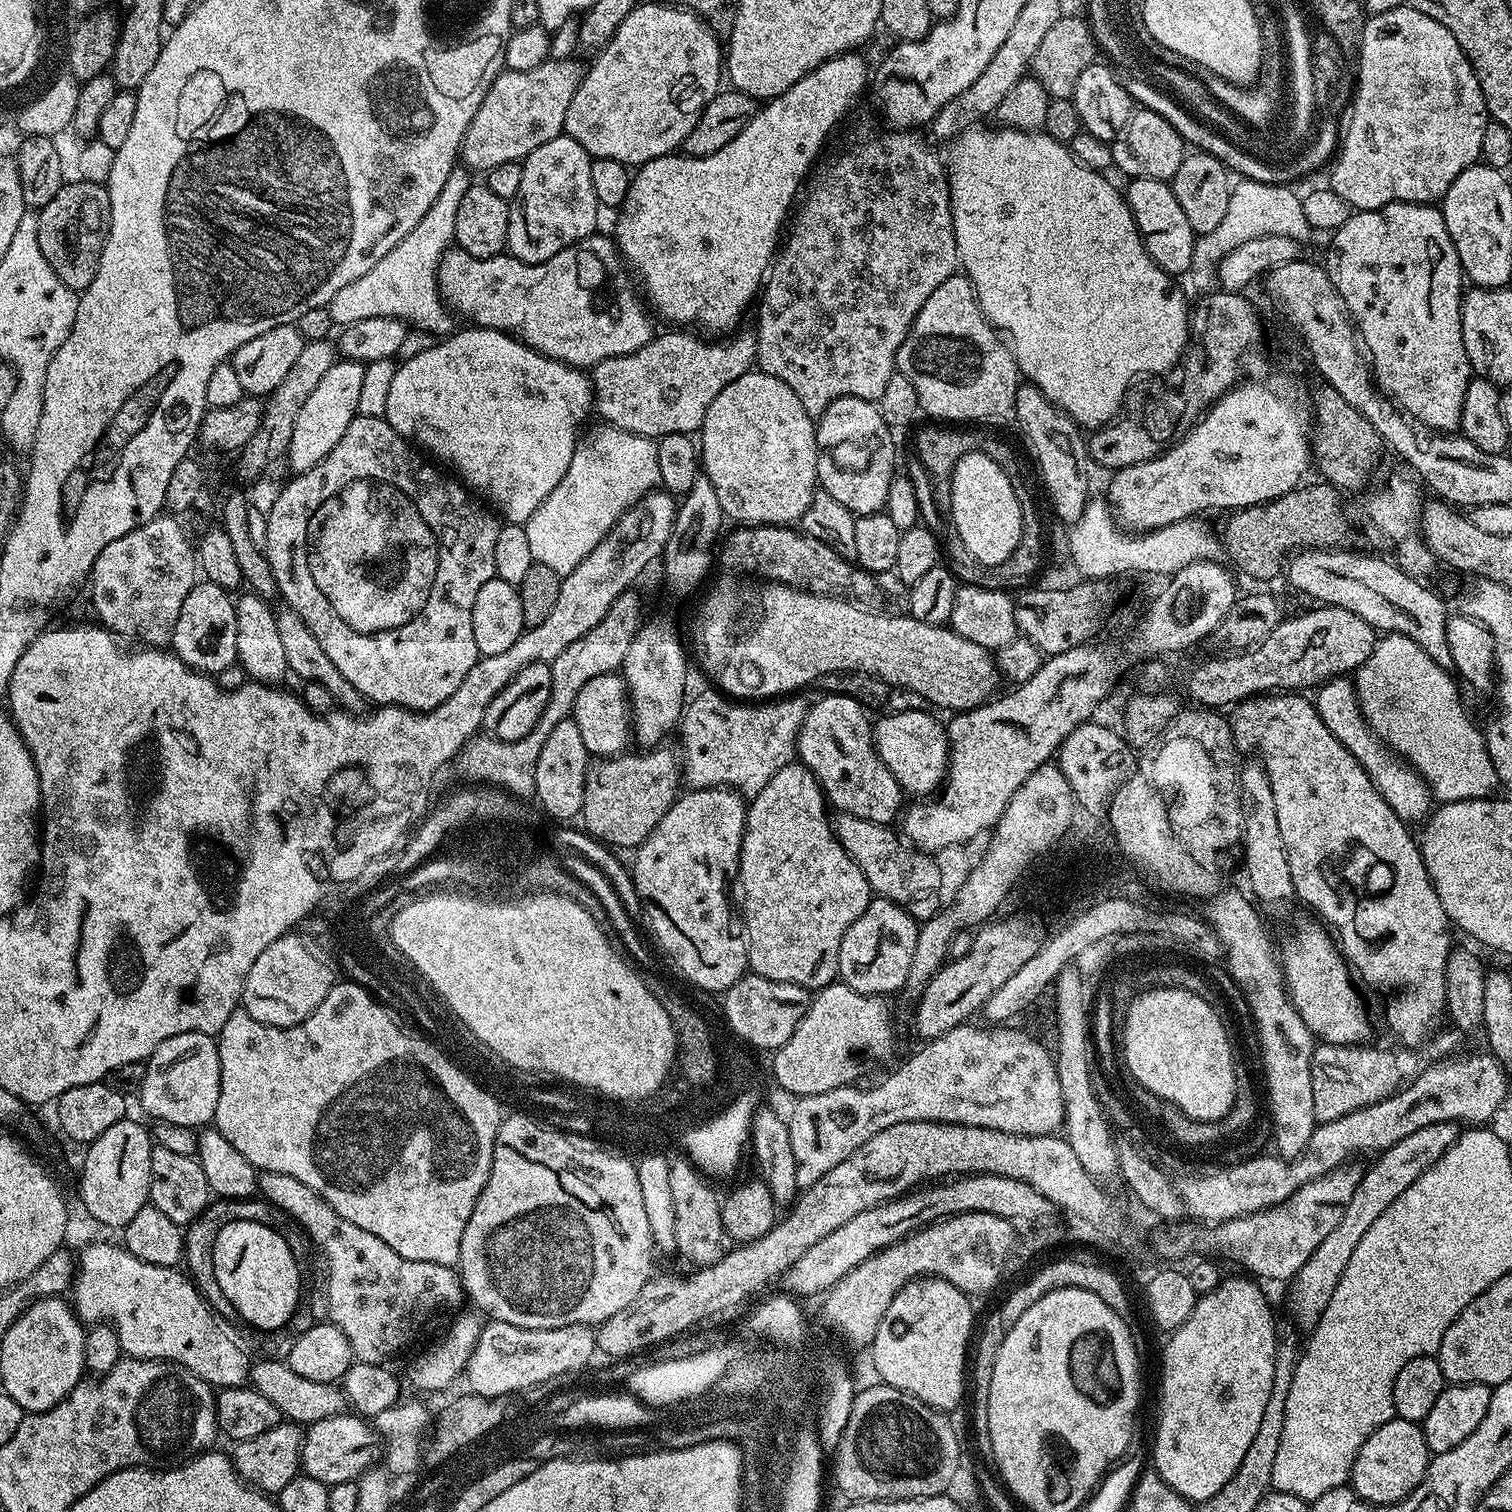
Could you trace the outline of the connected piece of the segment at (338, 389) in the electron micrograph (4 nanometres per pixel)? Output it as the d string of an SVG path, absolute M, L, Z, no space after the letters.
M337 359L330 370L326 370L322 382L314 386L310 398L302 402L302 410L298 410L294 434L290 434L290 446L286 453L286 461L293 468L293 473L299 474L318 466L318 462L322 462L322 458L326 458L326 454L330 454L330 450L338 446L338 438L346 434L346 426L350 426L350 422L360 411L364 370L365 365L359 360Z

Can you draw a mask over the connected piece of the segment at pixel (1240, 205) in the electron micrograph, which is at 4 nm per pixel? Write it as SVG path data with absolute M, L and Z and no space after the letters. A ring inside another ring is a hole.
M1240 178L1233 183L1230 194L1230 206L1226 206L1226 215L1222 222L1214 226L1208 234L1197 236L1192 259L1190 279L1197 293L1213 291L1218 284L1220 263L1232 250L1238 250L1242 242L1250 238L1262 238L1266 234L1286 234L1296 240L1304 240L1310 234L1306 216L1302 214L1300 200L1284 184L1263 184L1262 181Z

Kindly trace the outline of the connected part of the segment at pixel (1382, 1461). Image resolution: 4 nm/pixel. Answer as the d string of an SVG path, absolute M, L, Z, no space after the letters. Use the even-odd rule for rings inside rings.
M1393 1418L1378 1426L1378 1430L1374 1430L1374 1434L1362 1442L1352 1467L1350 1487L1360 1499L1368 1500L1371 1504L1393 1504L1407 1498L1420 1485L1429 1459L1423 1427L1414 1420Z

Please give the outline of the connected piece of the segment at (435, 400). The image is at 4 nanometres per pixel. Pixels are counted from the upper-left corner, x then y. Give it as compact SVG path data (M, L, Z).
M464 326L461 332L460 329L453 331L451 336L441 339L430 350L422 350L422 354L403 361L397 367L394 378L390 382L390 394L386 394L386 410L383 417L399 436L404 437L409 442L415 442L421 449L429 448L437 456L437 458L435 457L437 461L445 460L446 463L452 464L453 470L451 469L451 471L473 493L481 492L485 496L483 499L507 523L525 525L534 514L534 510L538 510L538 506L542 506L542 502L548 497L550 490L554 490L554 486L558 486L558 482L562 482L562 474L566 474L566 470L570 466L570 458L576 449L578 439L576 427L583 422L584 415L590 412L593 404L592 385L589 377L581 369L569 368L567 364L551 360L550 357L543 356L542 353L536 352L533 348L526 347L521 340L516 340L504 332L493 328Z

